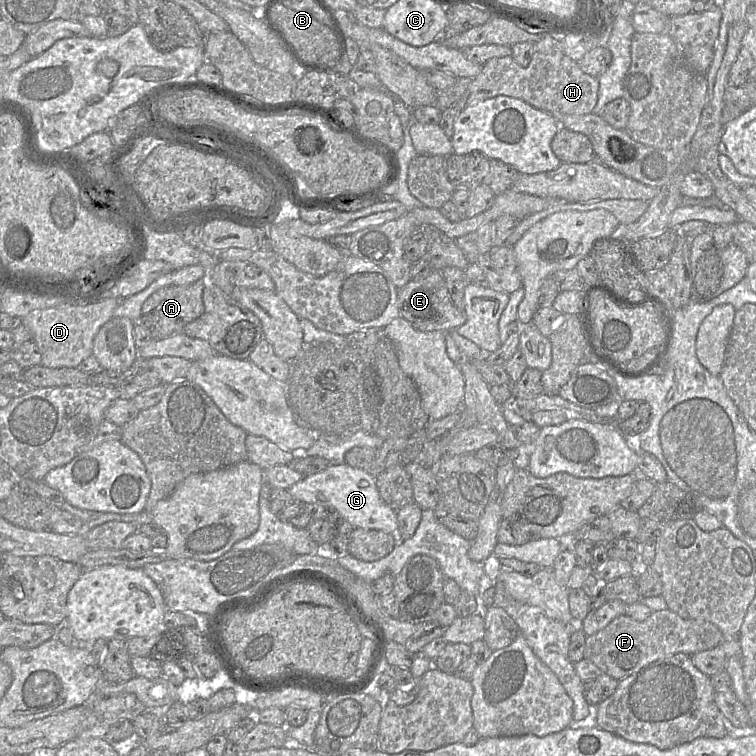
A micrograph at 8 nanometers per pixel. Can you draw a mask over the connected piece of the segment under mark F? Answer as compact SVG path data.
M667 608L652 612L643 621L627 615L618 616L602 630L587 636L584 658L594 663L604 674L619 681L658 660L678 653L694 655L716 648L724 640L715 624L704 619L685 619Z

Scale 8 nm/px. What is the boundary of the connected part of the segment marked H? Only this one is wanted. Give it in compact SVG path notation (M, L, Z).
M545 34L534 44L534 53L526 68L521 67L511 56L488 60L453 106L462 110L478 101L504 95L522 99L550 114L584 115L593 111L598 90L598 77L584 73L578 63L564 53L562 37Z

